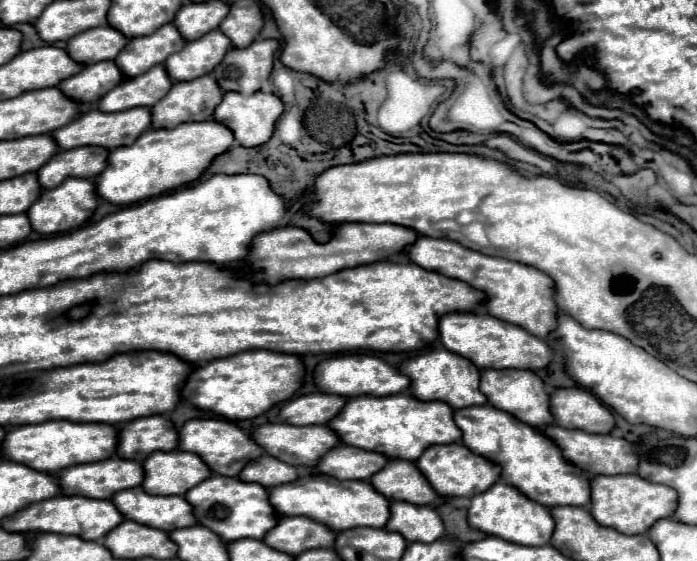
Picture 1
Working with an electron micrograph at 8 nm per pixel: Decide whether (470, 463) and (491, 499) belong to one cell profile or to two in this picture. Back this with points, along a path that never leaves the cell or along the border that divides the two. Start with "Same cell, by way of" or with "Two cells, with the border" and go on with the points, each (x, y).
Two cells, with the border (469, 501), (476, 494), (482, 494), (483, 491), (490, 490), (490, 488), (494, 486), (494, 484), (498, 482), (498, 480), (501, 479)

